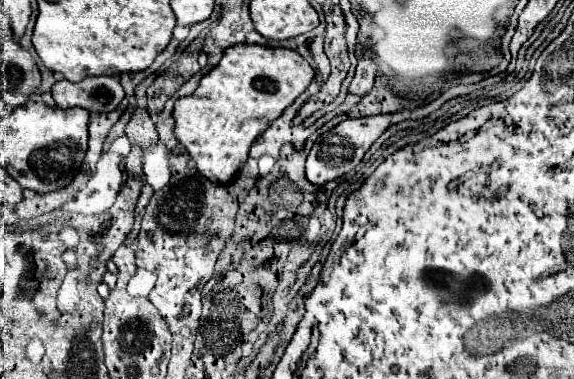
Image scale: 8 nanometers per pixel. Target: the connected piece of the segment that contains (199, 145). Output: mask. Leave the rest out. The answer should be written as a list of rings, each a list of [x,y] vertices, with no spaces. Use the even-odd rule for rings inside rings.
[[[235,44],[223,52],[221,62],[211,68],[203,78],[199,88],[185,98],[175,102],[173,120],[175,120],[175,138],[189,152],[197,164],[197,172],[209,178],[215,184],[229,182],[247,162],[251,144],[259,134],[263,134],[271,122],[289,106],[293,100],[309,86],[315,70],[301,58],[295,50],[289,48],[271,48],[271,46],[253,46],[253,44]]]

